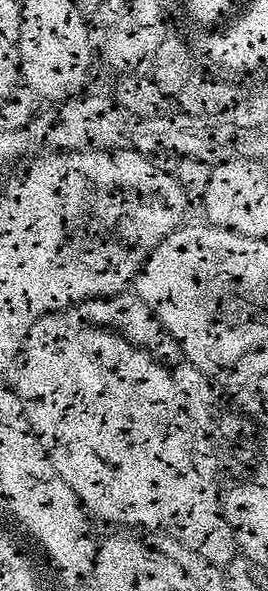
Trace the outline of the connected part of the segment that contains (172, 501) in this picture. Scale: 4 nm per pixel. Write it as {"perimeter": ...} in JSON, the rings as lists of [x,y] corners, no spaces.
{"perimeter":[[[101,296],[95,300],[73,304],[63,312],[48,313],[44,318],[37,320],[32,330],[28,330],[26,339],[22,341],[17,372],[16,389],[32,424],[32,430],[44,446],[48,458],[52,458],[56,474],[60,474],[60,478],[64,478],[64,482],[72,486],[78,500],[91,517],[99,516],[110,524],[135,524],[136,527],[146,528],[145,530],[151,533],[164,531],[189,549],[196,550],[201,557],[221,566],[230,564],[234,557],[239,555],[238,543],[228,518],[218,516],[218,496],[214,488],[214,456],[210,456],[210,440],[206,440],[206,427],[212,423],[212,410],[216,406],[216,394],[219,389],[210,381],[213,379],[207,373],[196,370],[196,366],[188,362],[172,334],[164,330],[164,326],[139,296]]]}

